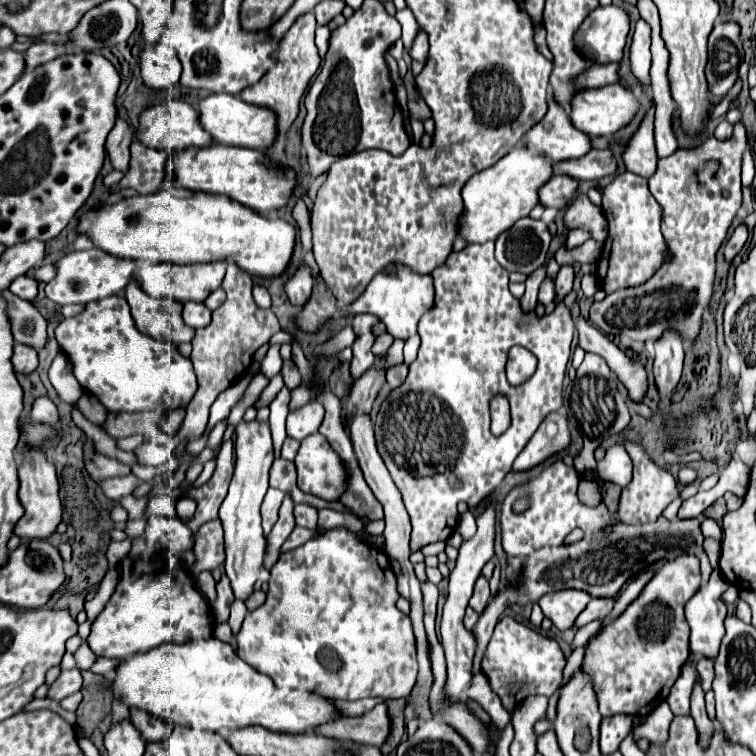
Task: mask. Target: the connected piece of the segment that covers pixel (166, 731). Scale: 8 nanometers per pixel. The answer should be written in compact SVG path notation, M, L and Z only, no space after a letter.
M130 712L130 720L146 742L162 742L172 732L170 724L154 718L154 716L146 716L146 712Z

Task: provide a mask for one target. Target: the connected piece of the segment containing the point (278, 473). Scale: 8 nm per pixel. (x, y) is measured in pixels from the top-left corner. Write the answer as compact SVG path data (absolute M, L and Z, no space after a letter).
M276 458L270 470L270 486L282 490L284 494L290 494L290 498L294 500L294 504L314 504L318 510L324 508L324 500L312 496L312 494L304 494L298 486L296 486L296 468L292 462Z

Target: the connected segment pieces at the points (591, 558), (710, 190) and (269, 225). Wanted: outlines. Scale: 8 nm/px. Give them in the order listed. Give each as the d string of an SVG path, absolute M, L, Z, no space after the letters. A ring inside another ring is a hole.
M660 516L654 524L646 526L632 526L632 524L614 524L608 530L602 530L594 536L584 536L580 542L570 546L558 546L558 548L542 548L526 558L526 584L522 588L510 588L510 584L504 586L504 590L494 596L486 608L486 612L478 618L478 624L474 628L474 634L478 636L478 656L474 656L474 674L480 672L480 660L484 654L484 648L492 636L494 624L498 622L500 614L506 610L508 604L526 604L526 602L538 602L544 592L554 592L560 588L578 588L588 592L592 598L598 596L610 596L614 598L620 588L634 578L636 574L644 572L646 568L666 562L672 548L672 558L678 558L680 554L694 554L702 560L704 566L704 578L710 574L710 562L704 554L702 542L704 536L700 532L700 518L686 518L686 520L666 520Z
M736 122L732 136L724 142L710 136L694 148L680 148L674 156L658 160L658 170L648 182L650 192L662 208L662 234L668 240L672 260L644 284L616 290L602 302L594 302L590 308L590 322L596 328L614 336L620 336L626 328L626 338L642 330L642 344L658 340L666 330L678 332L688 344L696 342L702 328L702 314L714 292L716 252L726 240L728 228L742 206L740 168L746 144L746 128L742 122ZM706 160L716 160L718 170L710 180L700 180L698 170Z
M170 186L168 190L156 194L146 194L146 196L138 194L132 198L124 198L108 208L88 210L82 214L74 230L78 234L84 234L96 248L118 258L174 262L174 264L196 264L196 262L232 258L242 270L260 278L272 278L286 270L296 238L296 226L288 224L286 220L264 218L250 208L242 208L242 204L234 204L234 200L226 200L226 196L194 192L178 186Z

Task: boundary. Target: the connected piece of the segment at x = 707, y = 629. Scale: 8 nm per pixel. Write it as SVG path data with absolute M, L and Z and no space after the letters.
M714 568L710 580L702 584L686 604L686 620L692 628L690 652L696 656L714 660L718 654L720 640L724 636L726 604L722 600L722 594L726 588L728 582L724 580L720 568Z

